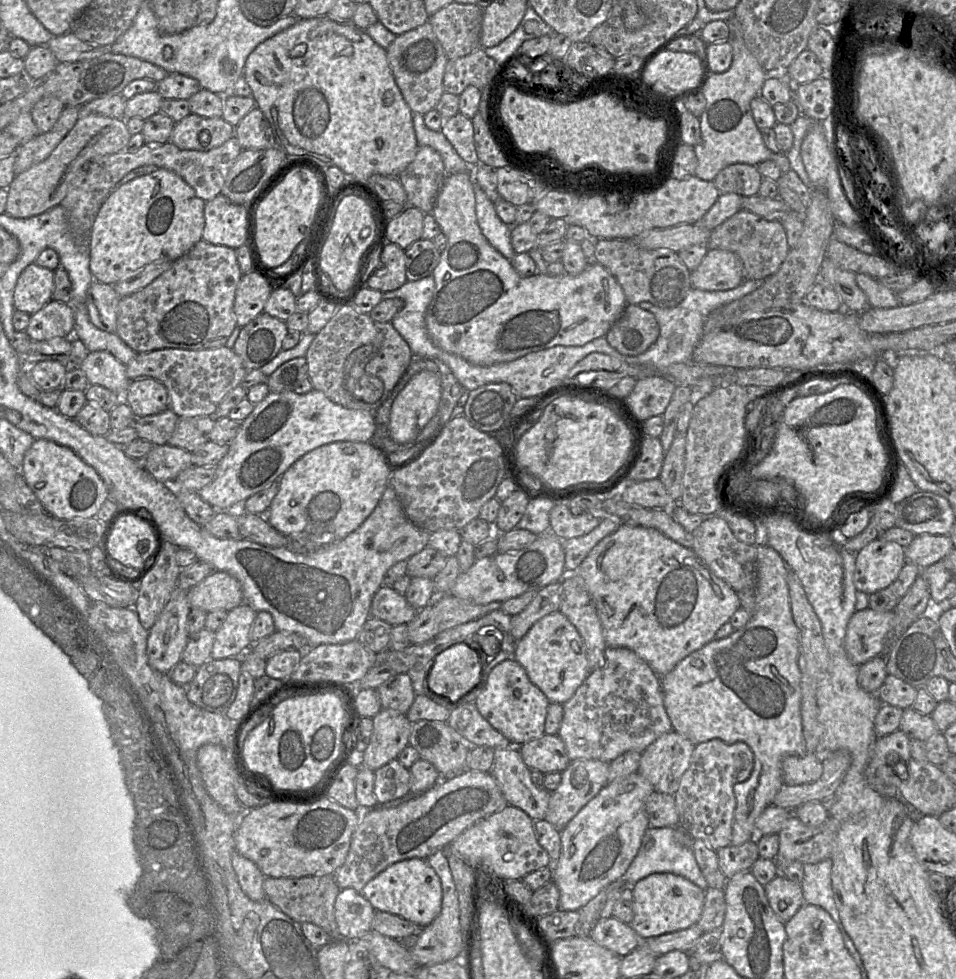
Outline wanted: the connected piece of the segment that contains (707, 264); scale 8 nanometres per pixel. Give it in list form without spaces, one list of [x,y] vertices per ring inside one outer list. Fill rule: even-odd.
[[[708,249],[699,266],[690,273],[691,287],[703,291],[731,290],[743,281],[741,259],[723,249]]]

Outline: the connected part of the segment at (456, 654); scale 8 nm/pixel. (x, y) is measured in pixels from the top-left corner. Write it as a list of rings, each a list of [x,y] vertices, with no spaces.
[[[457,643],[439,653],[427,676],[429,690],[457,703],[481,681],[479,654],[466,643]]]

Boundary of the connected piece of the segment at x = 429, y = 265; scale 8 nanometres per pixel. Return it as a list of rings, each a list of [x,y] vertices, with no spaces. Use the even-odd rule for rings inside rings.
[[[419,239],[405,249],[406,276],[417,281],[431,275],[439,263],[441,252],[432,240]]]

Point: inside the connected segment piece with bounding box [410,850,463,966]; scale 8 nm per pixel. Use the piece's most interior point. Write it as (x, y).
(440, 941)

